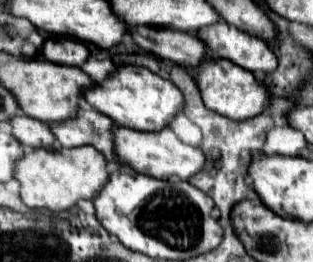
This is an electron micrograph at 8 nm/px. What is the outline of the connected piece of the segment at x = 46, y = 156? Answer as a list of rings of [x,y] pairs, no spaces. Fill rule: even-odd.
[[[80,146],[74,150],[30,150],[26,158],[18,162],[16,180],[20,182],[22,202],[32,210],[50,210],[52,214],[66,212],[80,200],[94,200],[102,186],[108,182],[110,172],[106,170],[106,158],[92,146]]]

